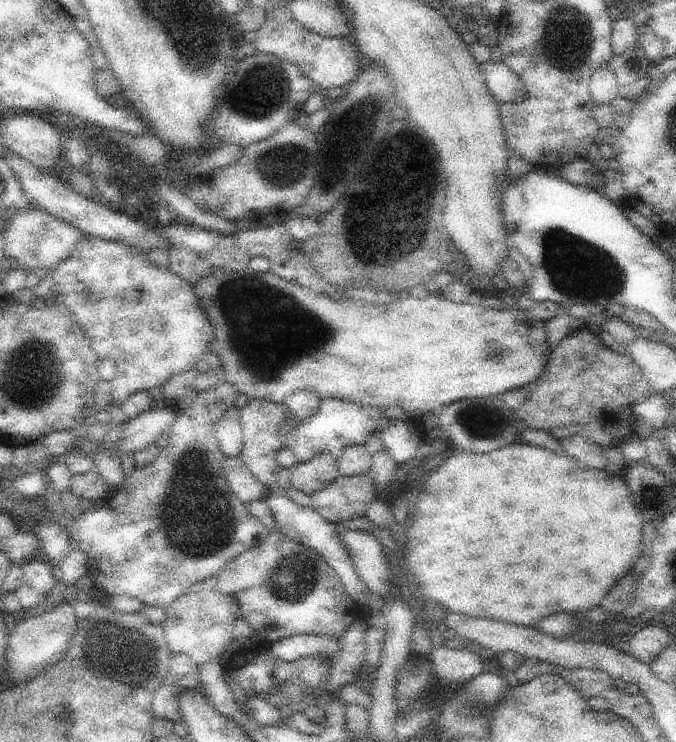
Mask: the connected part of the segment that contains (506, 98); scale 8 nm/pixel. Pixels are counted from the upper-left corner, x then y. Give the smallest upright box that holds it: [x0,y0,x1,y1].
[479,60,525,104]

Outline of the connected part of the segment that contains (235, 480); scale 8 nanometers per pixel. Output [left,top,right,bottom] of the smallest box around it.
[221,458,267,506]

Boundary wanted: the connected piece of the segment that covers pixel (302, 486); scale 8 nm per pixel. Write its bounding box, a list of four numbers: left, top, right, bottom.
[291,452,337,496]

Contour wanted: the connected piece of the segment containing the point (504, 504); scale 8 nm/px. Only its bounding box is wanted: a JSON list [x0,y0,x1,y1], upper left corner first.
[403,442,645,628]

